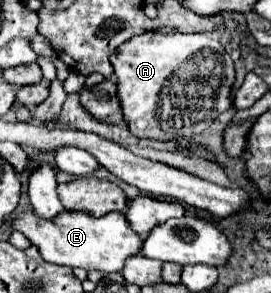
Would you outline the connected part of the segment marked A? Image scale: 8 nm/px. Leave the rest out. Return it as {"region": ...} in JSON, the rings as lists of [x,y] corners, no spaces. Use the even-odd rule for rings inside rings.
{"region":[[[158,28],[140,34],[124,42],[112,56],[114,74],[118,78],[118,98],[122,104],[124,120],[132,134],[138,138],[154,140],[174,140],[178,136],[198,136],[204,132],[224,110],[232,106],[230,90],[234,84],[234,62],[224,46],[212,34],[184,34],[174,28]]]}

